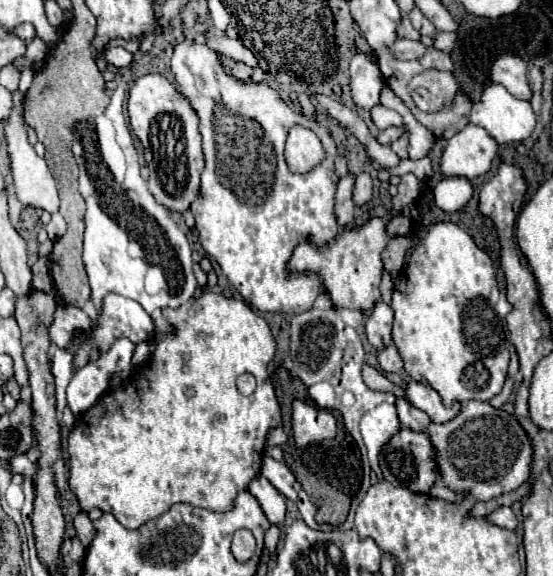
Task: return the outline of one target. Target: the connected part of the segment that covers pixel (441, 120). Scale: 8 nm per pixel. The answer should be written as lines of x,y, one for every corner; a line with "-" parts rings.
458,94
452,106
446,106
442,112
426,114
416,108
412,102
412,114
420,124
424,124
436,138
452,138
456,132
460,132
468,124
468,112
472,108
472,102
466,94

